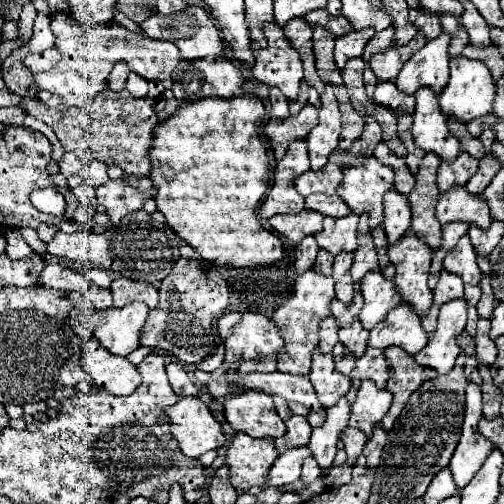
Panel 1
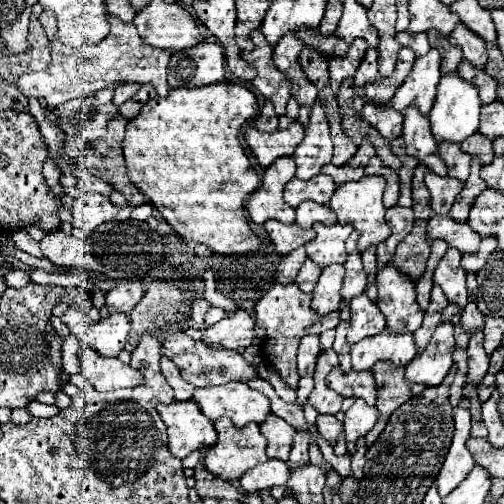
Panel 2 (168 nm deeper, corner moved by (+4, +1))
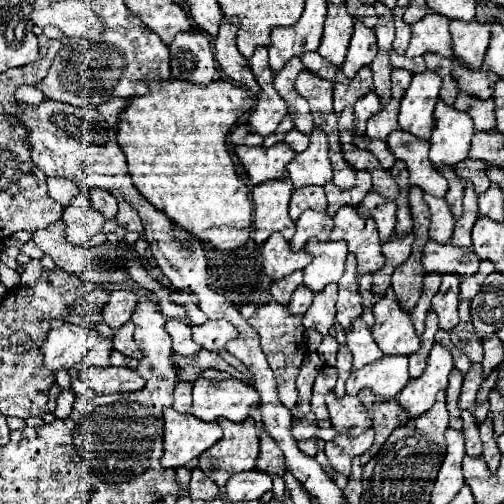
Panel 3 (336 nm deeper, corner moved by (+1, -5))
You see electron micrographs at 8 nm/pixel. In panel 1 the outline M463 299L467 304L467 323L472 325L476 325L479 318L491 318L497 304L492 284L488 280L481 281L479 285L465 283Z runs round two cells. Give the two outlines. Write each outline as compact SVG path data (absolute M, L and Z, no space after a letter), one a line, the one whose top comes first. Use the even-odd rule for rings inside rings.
M484 280L480 282L480 288L482 296L480 296L477 306L478 316L479 318L491 318L494 306L497 304L492 284L488 280Z
M465 283L463 286L463 299L467 304L467 323L476 325L476 321L479 320L477 306L480 302L480 296L482 296L482 290L479 285L470 285Z

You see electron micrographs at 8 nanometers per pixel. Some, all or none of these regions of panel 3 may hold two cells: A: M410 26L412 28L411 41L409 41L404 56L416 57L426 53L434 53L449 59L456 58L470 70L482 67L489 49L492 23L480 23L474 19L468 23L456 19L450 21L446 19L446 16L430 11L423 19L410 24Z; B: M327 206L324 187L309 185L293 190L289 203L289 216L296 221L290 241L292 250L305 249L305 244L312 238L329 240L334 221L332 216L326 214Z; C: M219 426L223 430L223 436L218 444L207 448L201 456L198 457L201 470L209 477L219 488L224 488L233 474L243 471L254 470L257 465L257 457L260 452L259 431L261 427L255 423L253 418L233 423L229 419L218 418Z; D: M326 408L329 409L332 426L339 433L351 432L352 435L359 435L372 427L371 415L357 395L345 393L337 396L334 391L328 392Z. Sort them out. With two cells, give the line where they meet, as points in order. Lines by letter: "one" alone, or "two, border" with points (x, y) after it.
A: two, border (450, 21), (450, 46), (454, 57)
B: two, border (325, 212), (309, 208), (295, 220)
C: one
D: one

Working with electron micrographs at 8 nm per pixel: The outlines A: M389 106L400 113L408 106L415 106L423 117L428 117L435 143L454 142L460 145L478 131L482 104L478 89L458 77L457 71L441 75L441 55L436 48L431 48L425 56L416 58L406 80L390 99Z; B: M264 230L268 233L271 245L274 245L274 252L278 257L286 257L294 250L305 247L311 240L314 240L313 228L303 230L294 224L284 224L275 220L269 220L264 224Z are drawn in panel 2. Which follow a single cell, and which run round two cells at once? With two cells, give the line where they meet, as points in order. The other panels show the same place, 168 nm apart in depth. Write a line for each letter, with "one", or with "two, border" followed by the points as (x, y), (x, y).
A: two, border (441, 75), (436, 87), (433, 104), (427, 116)
B: one

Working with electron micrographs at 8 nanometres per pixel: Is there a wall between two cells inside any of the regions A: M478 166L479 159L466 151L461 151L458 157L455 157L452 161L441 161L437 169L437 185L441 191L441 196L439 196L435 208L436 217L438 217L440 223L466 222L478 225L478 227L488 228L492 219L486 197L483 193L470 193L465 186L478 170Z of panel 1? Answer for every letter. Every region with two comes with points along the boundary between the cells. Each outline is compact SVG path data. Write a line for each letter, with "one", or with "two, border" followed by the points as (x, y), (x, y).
A: two, border (464, 185), (456, 183), (441, 192)

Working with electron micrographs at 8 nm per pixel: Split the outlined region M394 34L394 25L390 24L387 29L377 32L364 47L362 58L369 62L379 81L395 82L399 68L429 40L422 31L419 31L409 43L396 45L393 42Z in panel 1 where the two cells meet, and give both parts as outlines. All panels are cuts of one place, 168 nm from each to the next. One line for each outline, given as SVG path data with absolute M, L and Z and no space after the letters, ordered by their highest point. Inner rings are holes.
M390 24L387 29L377 32L372 39L368 41L366 47L364 47L362 58L364 58L365 62L369 62L373 54L386 50L390 44L393 43L394 34L395 28L393 24Z
M422 31L413 37L409 43L404 45L396 45L393 43L386 50L373 54L369 60L370 68L375 73L379 81L395 82L399 68L402 67L414 52L424 47L428 38L424 36Z

